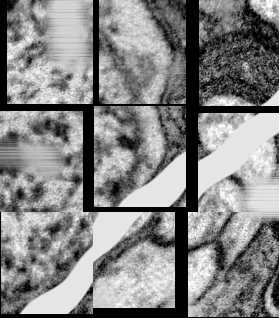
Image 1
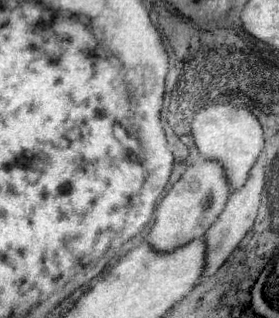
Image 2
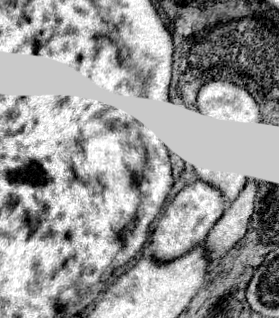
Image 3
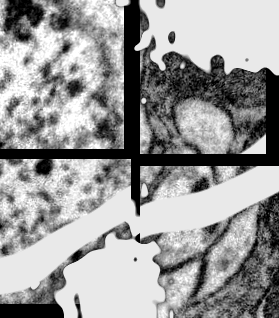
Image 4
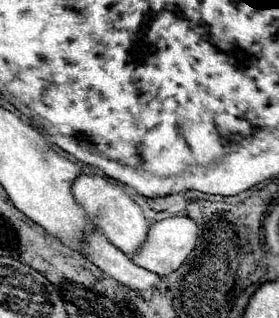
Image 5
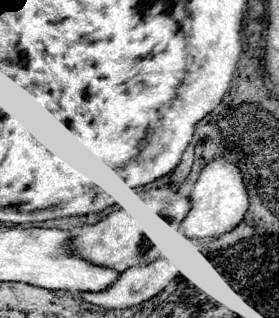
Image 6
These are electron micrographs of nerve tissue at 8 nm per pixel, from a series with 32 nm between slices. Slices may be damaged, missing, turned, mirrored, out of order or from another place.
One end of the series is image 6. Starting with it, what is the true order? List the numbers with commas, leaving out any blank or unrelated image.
6, 4, 2, 1, 3, 5

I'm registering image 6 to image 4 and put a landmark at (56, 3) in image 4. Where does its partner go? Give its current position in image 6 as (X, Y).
(188, 12)

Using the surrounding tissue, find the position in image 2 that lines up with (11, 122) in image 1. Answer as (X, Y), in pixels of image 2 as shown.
(39, 130)

